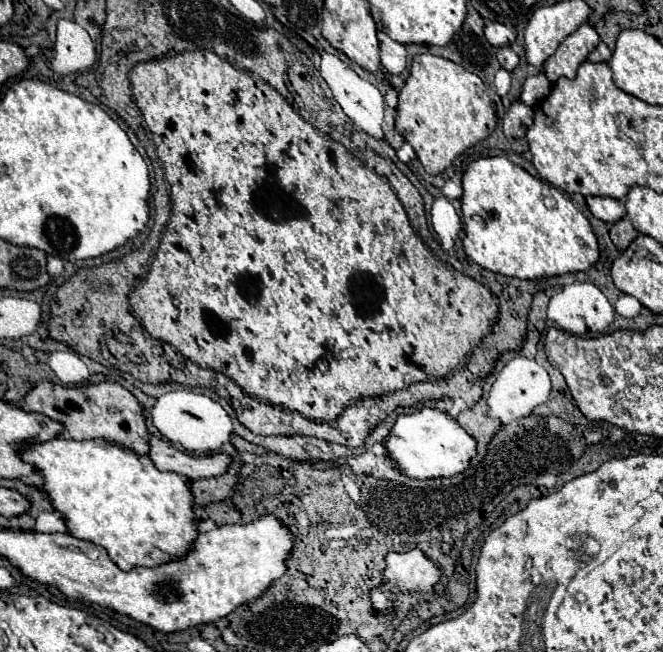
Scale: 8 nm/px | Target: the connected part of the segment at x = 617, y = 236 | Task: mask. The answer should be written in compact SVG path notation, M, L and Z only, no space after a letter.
M622 218L610 226L610 238L618 250L626 250L636 236L638 236L638 232L634 230L634 226L630 224L628 218Z

